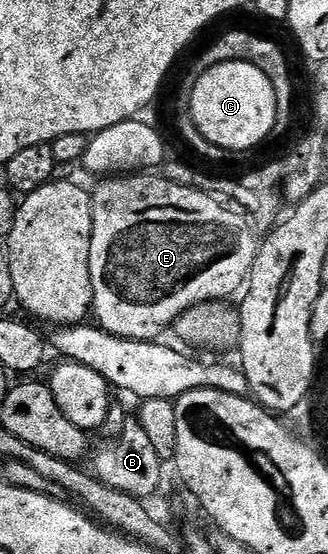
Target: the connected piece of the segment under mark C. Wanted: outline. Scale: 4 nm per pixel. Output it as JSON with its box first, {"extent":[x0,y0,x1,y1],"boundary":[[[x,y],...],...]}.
{"extent":[187,62,277,152],"boundary":[[[223,62],[199,76],[187,103],[189,115],[202,136],[219,149],[234,152],[253,150],[260,142],[270,140],[276,124],[277,101],[271,80],[255,64]]]}

